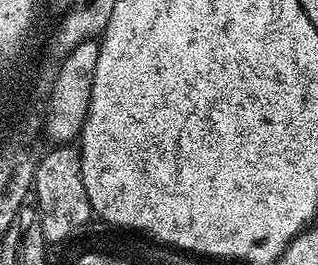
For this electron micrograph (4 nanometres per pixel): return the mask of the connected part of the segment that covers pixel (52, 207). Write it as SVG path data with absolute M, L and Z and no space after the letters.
M64 143L50 151L31 173L31 189L37 192L37 219L46 242L68 242L68 235L74 225L80 225L88 213L85 189L81 188L80 172L81 155L72 144Z

